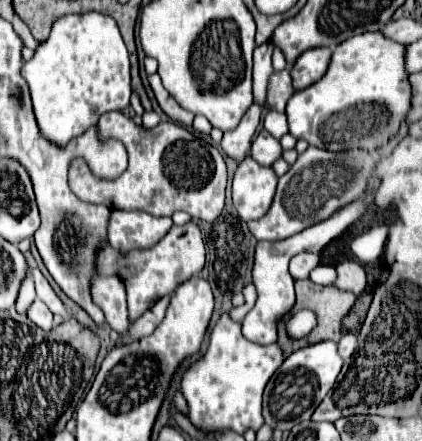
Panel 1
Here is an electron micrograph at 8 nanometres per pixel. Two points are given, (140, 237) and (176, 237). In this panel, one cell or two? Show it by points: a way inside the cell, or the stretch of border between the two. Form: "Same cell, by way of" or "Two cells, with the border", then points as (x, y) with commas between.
Two cells, with the border (115, 247), (125, 252), (133, 251), (134, 249), (149, 249), (157, 245), (158, 241), (161, 241), (162, 237), (166, 236), (166, 233), (173, 224)

